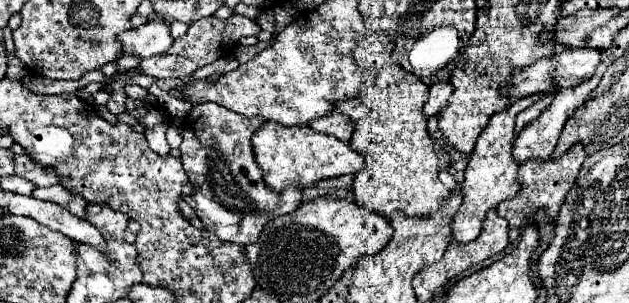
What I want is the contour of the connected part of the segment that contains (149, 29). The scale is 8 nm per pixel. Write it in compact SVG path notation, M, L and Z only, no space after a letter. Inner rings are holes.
M149 21L137 29L127 29L119 35L123 55L131 55L135 59L153 57L165 53L173 37L169 35L169 23L165 21Z

